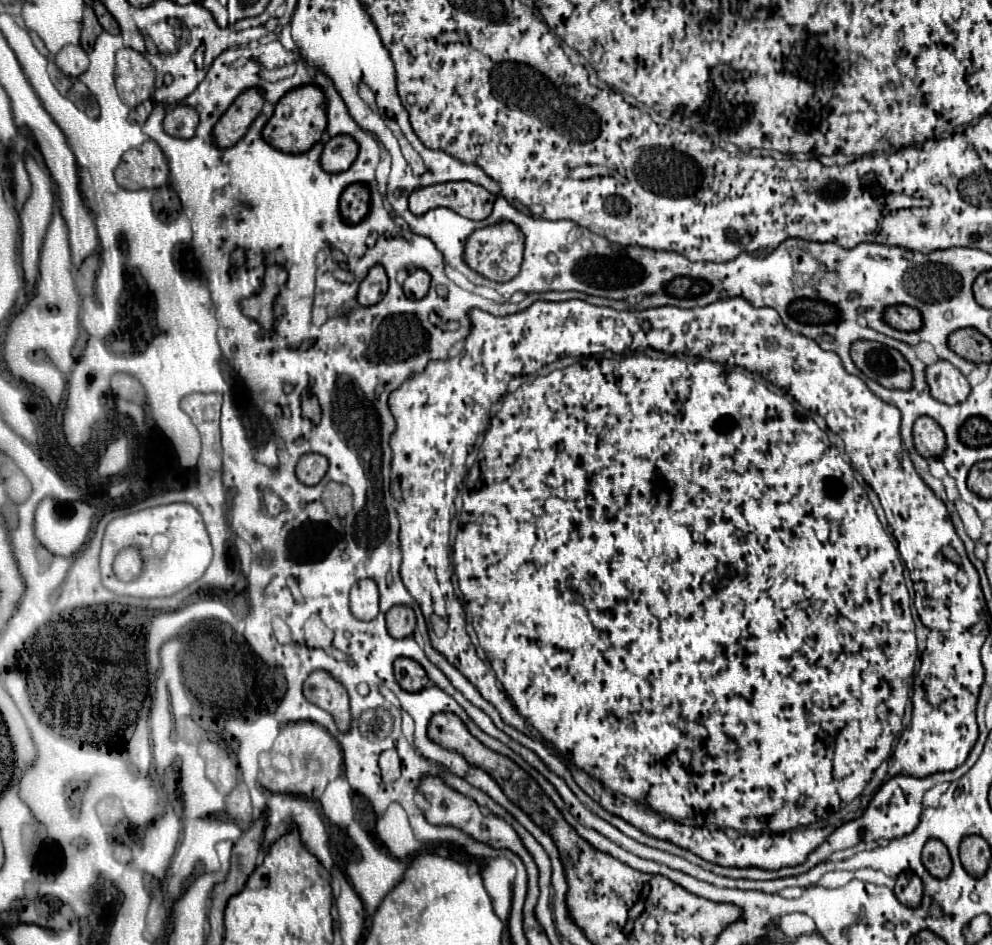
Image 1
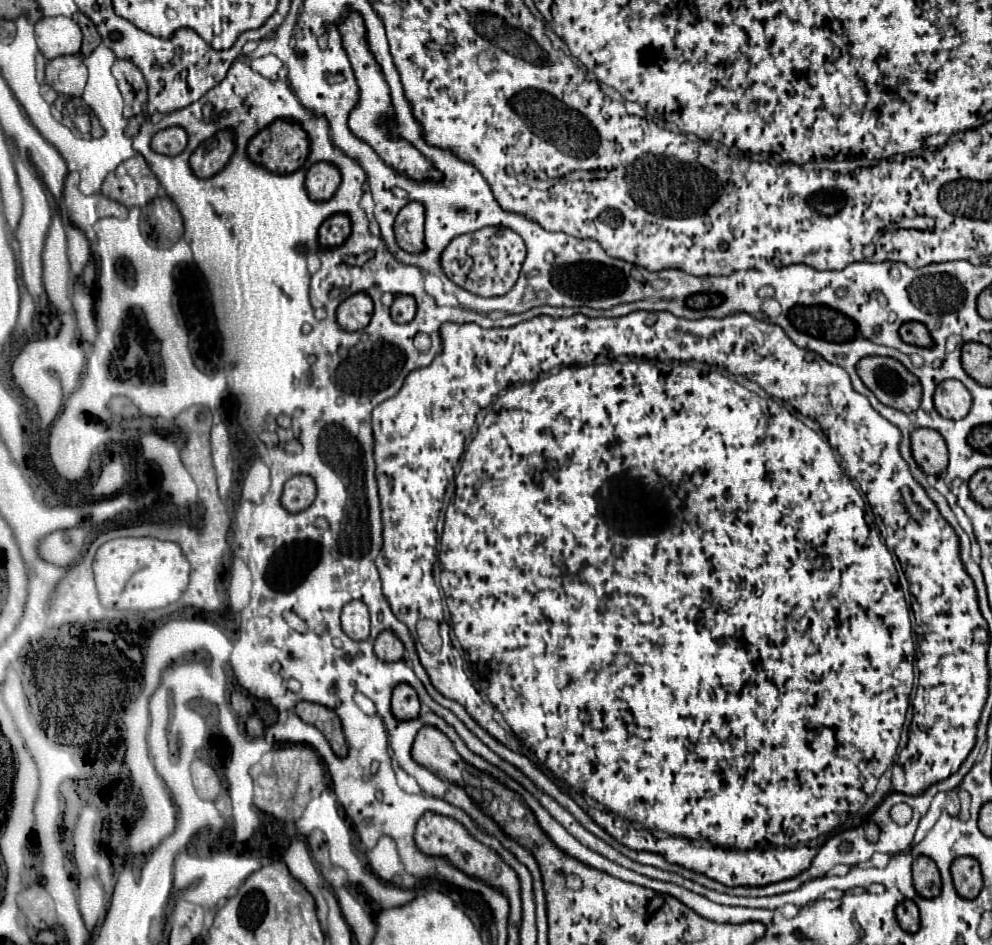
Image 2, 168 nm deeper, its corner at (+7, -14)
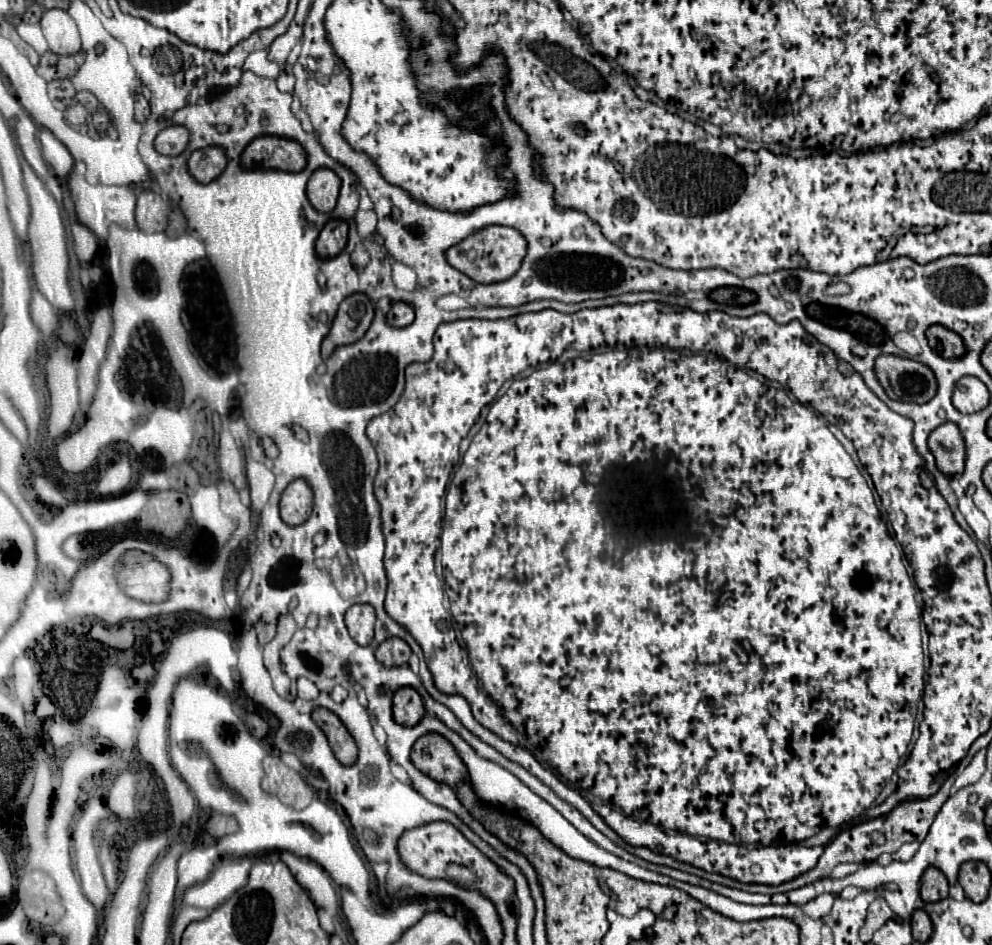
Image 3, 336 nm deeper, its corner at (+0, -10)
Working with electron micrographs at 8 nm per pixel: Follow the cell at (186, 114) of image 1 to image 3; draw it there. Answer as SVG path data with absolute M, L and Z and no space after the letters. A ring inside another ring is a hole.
M168 126L156 136L154 146L164 156L178 156L186 150L188 138L190 138L190 134L184 126Z

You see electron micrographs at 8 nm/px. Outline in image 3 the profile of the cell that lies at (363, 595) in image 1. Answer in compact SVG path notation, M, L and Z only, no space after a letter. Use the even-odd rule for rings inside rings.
M354 604L346 612L346 628L360 646L366 646L374 640L374 622L376 614L370 604Z

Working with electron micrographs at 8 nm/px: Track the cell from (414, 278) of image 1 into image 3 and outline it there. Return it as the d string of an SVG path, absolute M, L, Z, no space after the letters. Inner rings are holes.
M394 302L386 320L390 326L408 326L414 322L414 308L406 302Z

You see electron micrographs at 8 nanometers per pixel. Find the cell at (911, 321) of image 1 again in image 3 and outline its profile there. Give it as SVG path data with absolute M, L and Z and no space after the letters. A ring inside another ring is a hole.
M938 324L930 326L926 330L926 338L928 338L930 348L942 358L958 358L964 354L962 338L944 326L938 326Z

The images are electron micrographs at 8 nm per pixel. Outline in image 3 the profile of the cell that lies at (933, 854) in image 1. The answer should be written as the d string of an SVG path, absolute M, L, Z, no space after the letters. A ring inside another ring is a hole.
M928 866L924 870L920 880L920 896L924 902L938 902L942 898L948 898L948 880L938 868Z

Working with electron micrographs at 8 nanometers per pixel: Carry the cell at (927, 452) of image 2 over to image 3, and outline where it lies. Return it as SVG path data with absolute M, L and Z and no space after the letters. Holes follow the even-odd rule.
M946 422L930 432L928 448L936 458L940 472L954 476L964 470L964 440L956 424Z

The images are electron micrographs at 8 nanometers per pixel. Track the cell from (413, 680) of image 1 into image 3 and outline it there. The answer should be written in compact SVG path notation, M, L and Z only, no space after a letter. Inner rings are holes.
M400 688L394 694L394 720L402 726L414 726L424 716L424 704L414 688Z

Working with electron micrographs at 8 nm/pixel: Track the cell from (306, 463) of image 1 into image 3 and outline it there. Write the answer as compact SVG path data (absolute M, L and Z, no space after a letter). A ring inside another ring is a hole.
M302 478L288 484L288 488L282 494L280 500L280 516L286 524L296 526L302 524L312 514L314 504L314 492L310 484Z

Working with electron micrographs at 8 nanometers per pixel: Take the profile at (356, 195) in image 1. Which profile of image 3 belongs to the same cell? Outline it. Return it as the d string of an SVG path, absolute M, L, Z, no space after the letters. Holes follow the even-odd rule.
M328 220L316 240L316 252L320 258L332 258L342 252L348 242L348 224L344 220Z

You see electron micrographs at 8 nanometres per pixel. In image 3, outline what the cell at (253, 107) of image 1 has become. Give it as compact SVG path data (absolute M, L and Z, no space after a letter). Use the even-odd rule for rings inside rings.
M208 146L202 150L194 150L192 156L188 158L190 174L202 184L208 184L216 176L220 176L226 164L228 164L226 152L220 146Z

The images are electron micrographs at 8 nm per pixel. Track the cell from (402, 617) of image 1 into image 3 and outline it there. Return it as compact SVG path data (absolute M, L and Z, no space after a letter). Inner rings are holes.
M388 638L376 648L376 658L384 666L402 666L408 662L412 650L402 638Z

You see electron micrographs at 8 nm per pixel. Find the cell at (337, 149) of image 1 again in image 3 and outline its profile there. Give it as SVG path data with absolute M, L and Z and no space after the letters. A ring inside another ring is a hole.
M318 168L308 180L308 200L318 212L332 212L340 194L340 178L330 168Z

